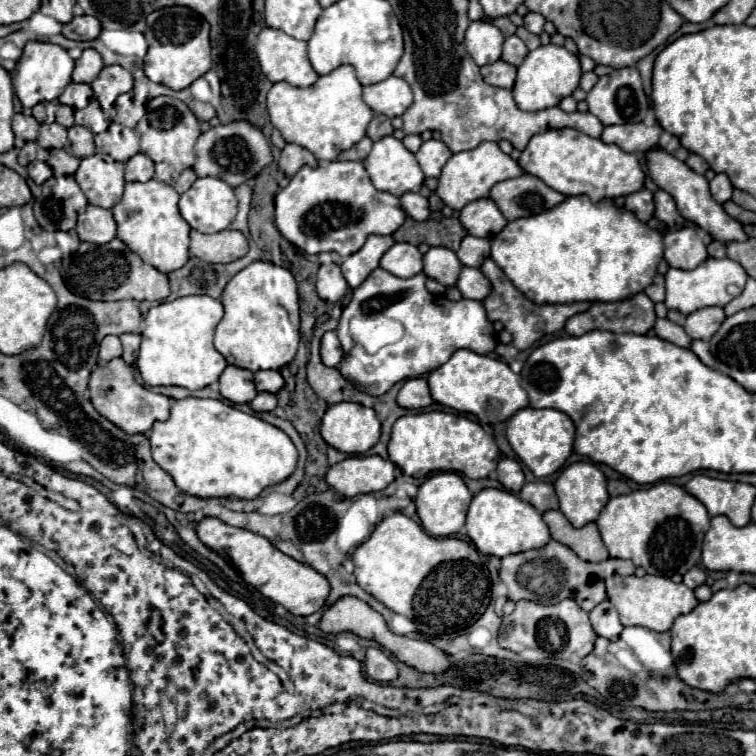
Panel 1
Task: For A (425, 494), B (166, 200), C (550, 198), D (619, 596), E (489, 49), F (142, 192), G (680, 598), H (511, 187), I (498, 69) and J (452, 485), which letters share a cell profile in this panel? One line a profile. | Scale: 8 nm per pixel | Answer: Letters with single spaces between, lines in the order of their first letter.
A J
B F
C H
D G
E
I

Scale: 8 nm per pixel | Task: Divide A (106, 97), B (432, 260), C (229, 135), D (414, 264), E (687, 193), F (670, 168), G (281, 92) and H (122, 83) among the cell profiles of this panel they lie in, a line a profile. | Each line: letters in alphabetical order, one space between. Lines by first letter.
A H
B
C
D
E F
G

